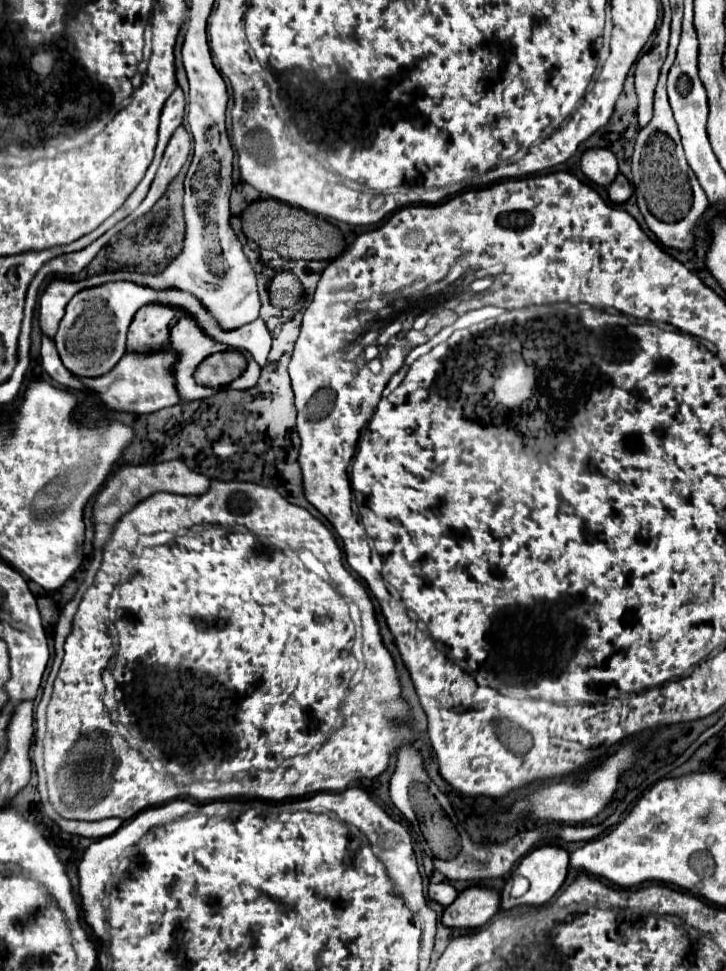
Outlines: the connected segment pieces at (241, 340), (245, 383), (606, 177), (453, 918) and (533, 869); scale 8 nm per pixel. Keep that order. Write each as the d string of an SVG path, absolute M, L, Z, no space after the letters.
M125 281L105 283L105 285L99 285L93 289L85 289L69 301L65 319L61 321L61 327L55 335L55 347L59 351L63 365L77 377L101 377L101 375L109 373L119 363L119 359L125 355L127 329L129 329L135 313L149 303L161 303L161 305L179 309L181 313L191 317L197 323L197 327L201 331L205 331L213 341L223 343L231 349L249 351L251 357L261 367L265 367L267 355L271 349L271 335L261 319L255 319L253 323L239 327L237 331L221 331L221 327L217 327L217 323L213 323L213 319L209 319L209 315L205 315L205 309L201 307L201 303L197 303L197 299L193 299L193 295L185 295L185 291L173 291L173 289L153 291L149 287L141 287L141 285L125 283Z
M248 364L243 374L229 386L235 390L247 390L255 386L261 375L261 367L258 364Z
M589 149L581 157L581 171L595 185L609 187L619 173L617 157L609 149Z
M471 887L445 907L441 923L449 929L475 929L485 925L499 911L499 893L485 887Z
M545 845L529 855L525 855L519 863L519 867L513 871L513 875L523 875L529 879L529 891L519 897L511 899L509 889L503 887L501 891L501 909L513 909L519 905L527 907L541 907L545 905L563 885L569 869L569 855L561 847Z

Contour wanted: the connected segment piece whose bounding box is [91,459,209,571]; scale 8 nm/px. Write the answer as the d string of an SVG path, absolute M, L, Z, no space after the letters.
M163 461L155 465L121 465L105 483L105 487L97 493L95 503L93 503L93 525L95 525L95 545L93 545L93 561L91 561L91 571L99 569L101 563L101 551L103 545L107 543L115 523L131 511L139 501L151 497L153 493L159 491L169 491L169 493L179 493L179 495L203 495L209 489L209 479L201 473L191 471L183 461Z

